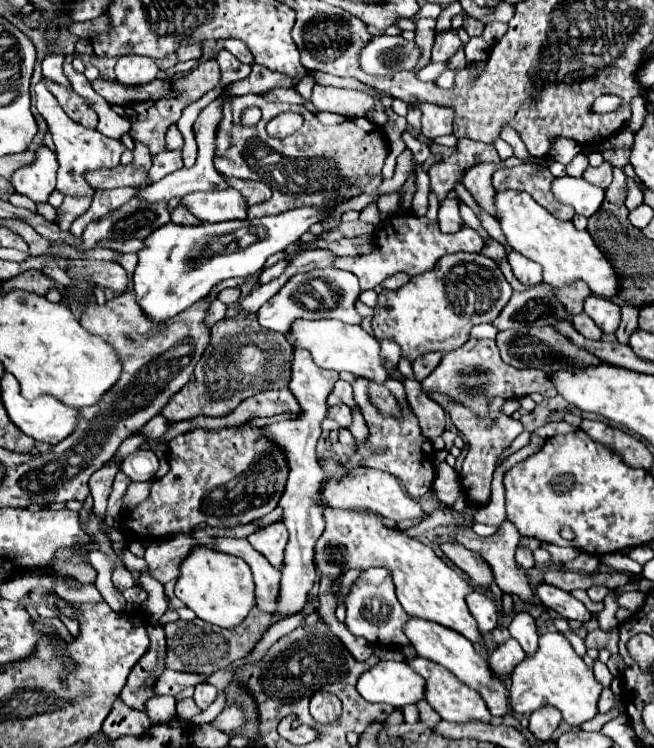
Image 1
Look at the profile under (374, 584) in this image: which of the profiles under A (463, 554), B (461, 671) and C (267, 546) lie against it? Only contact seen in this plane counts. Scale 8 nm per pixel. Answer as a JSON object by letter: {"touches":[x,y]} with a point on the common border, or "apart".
{"A":"apart","B":{"touches":[404,631]},"C":"apart"}

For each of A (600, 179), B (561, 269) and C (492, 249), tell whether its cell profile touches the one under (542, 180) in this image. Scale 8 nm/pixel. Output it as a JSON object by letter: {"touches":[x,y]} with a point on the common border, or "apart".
{"A":"apart","B":{"touches":[536,202]},"C":"apart"}

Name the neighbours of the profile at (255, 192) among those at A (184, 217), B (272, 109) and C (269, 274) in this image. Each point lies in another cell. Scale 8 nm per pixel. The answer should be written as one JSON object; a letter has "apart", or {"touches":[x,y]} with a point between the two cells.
{"A":"apart","B":{"touches":[255,180]},"C":"apart"}

